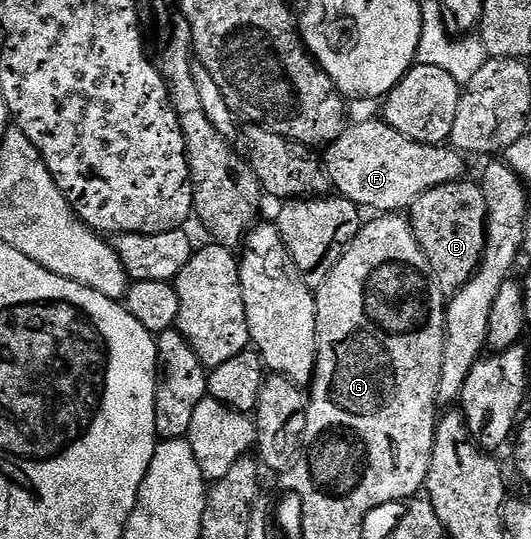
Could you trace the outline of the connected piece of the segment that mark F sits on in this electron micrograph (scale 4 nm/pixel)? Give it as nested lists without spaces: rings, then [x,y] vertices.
[[[385,121],[378,122],[363,123],[360,127],[348,126],[343,134],[326,148],[325,166],[332,188],[356,207],[360,209],[368,207],[369,210],[375,211],[371,213],[403,213],[410,209],[426,191],[432,191],[441,185],[458,183],[466,176],[463,174],[467,171],[468,160],[463,152],[456,151],[450,145],[431,147],[428,143],[412,143],[410,139],[393,130]]]

